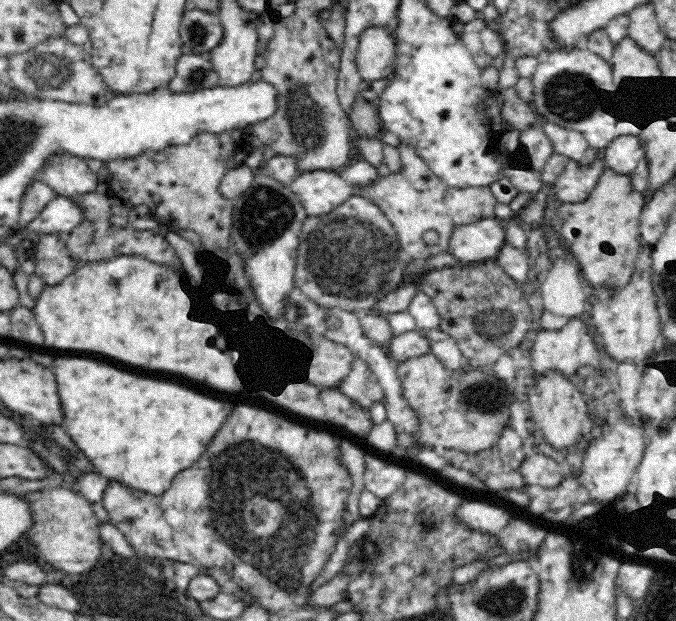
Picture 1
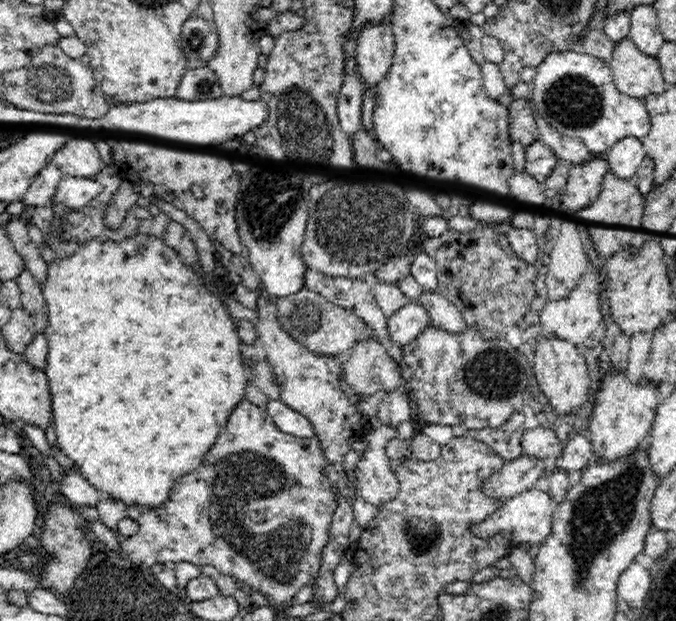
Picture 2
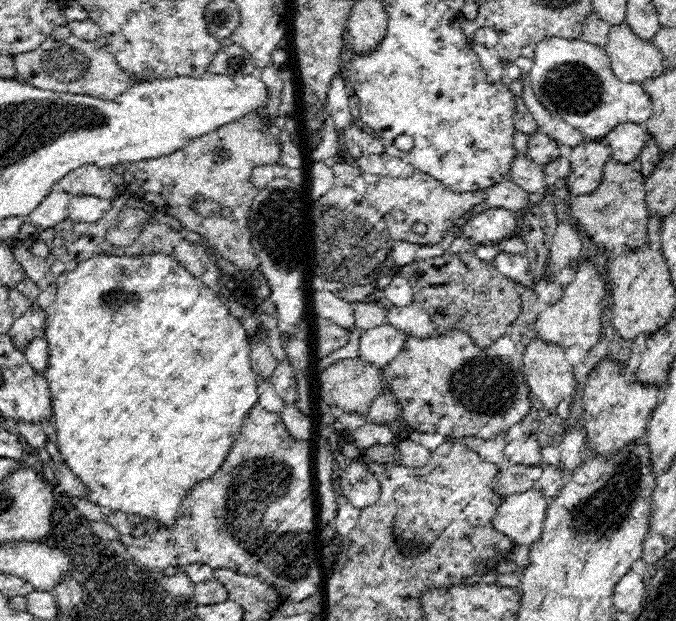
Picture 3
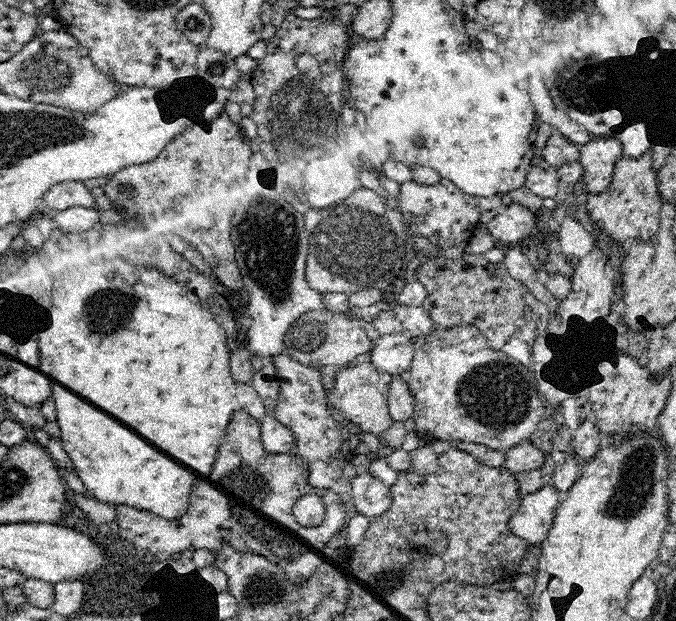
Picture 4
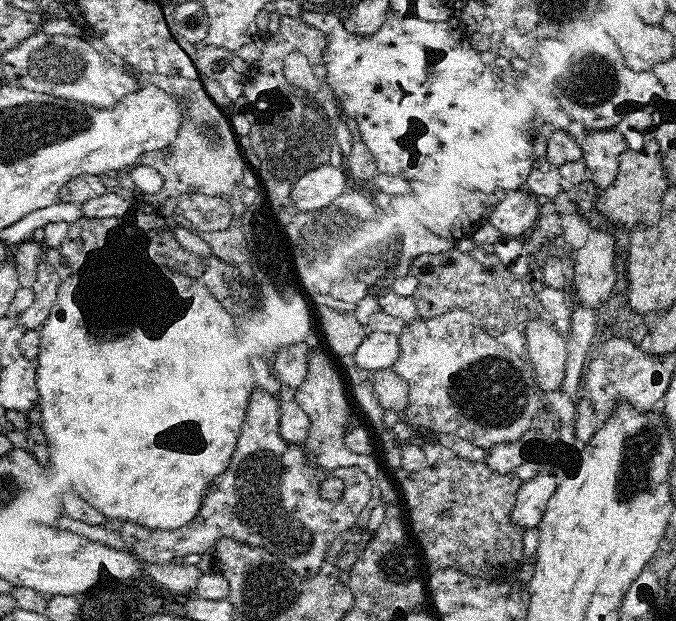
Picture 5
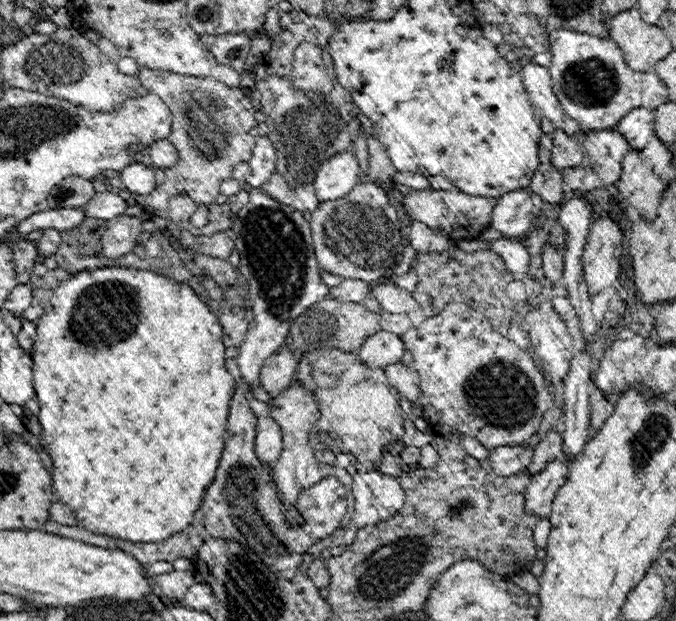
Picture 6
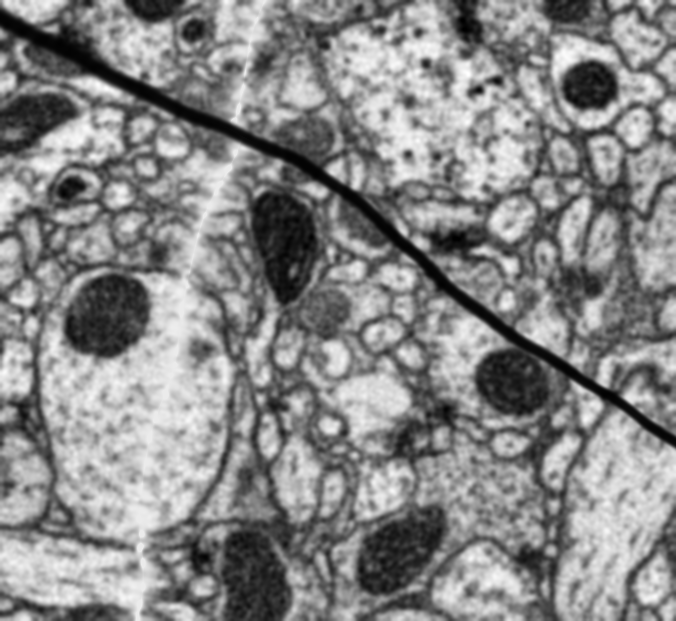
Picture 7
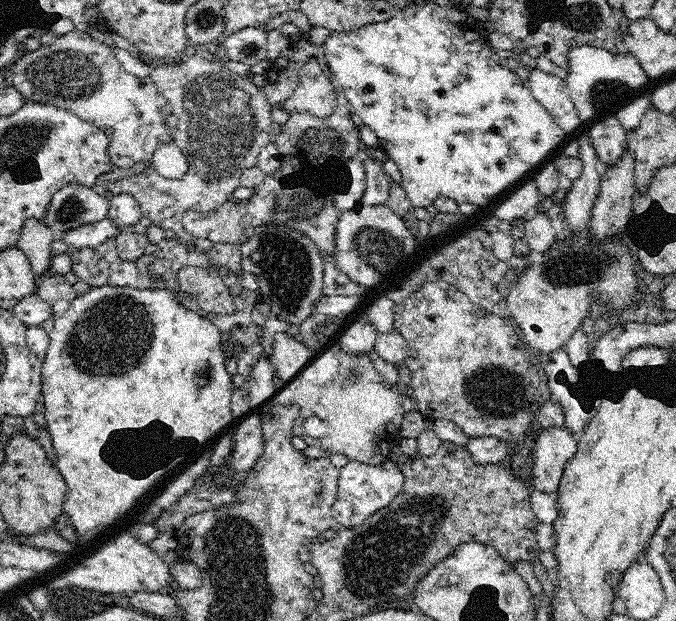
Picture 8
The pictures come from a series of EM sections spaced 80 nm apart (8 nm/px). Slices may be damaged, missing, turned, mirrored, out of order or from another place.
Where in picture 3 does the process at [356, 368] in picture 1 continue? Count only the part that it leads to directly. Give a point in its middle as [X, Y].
[350, 385]

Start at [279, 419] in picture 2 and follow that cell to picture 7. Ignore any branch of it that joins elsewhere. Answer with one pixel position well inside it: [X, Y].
[270, 441]

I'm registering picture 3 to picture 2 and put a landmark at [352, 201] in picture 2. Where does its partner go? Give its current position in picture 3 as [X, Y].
[327, 227]

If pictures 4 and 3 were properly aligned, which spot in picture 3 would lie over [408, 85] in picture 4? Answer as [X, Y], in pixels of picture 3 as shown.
[405, 80]

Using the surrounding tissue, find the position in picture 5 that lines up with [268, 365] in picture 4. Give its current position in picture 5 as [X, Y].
[289, 346]

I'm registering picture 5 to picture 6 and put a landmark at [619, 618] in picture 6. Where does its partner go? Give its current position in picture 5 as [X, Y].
[616, 617]

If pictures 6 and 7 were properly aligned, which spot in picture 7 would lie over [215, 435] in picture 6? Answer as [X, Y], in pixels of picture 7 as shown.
[219, 424]

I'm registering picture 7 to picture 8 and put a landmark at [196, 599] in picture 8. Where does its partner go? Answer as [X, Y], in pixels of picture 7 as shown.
[212, 607]

